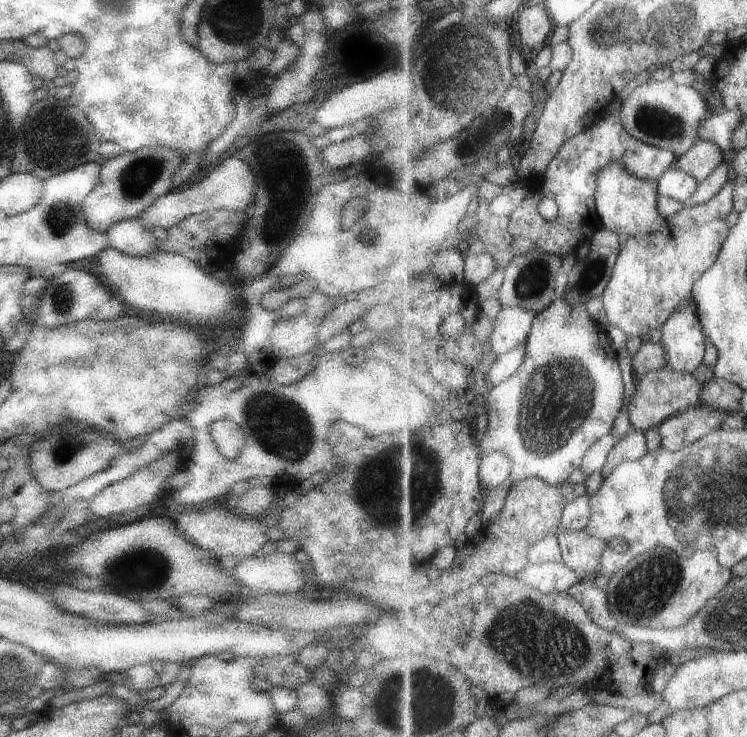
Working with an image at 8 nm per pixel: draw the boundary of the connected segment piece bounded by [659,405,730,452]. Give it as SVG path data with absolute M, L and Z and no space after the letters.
M701 405L675 415L659 427L663 448L679 452L692 446L707 435L721 430L729 414L730 412Z

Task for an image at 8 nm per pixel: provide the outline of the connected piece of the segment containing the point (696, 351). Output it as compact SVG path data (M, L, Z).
M687 300L662 328L668 365L672 371L694 373L703 367L706 356L706 338L699 306Z

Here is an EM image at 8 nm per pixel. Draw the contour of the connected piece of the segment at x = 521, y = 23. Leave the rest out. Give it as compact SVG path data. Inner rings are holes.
M542 4L526 6L518 15L516 26L521 35L521 46L526 52L542 50L550 43L555 24Z

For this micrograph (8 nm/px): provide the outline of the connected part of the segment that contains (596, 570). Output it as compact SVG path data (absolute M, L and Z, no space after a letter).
M556 530L562 562L573 569L582 580L597 577L602 573L603 557L609 548L605 541L599 540L584 531Z

